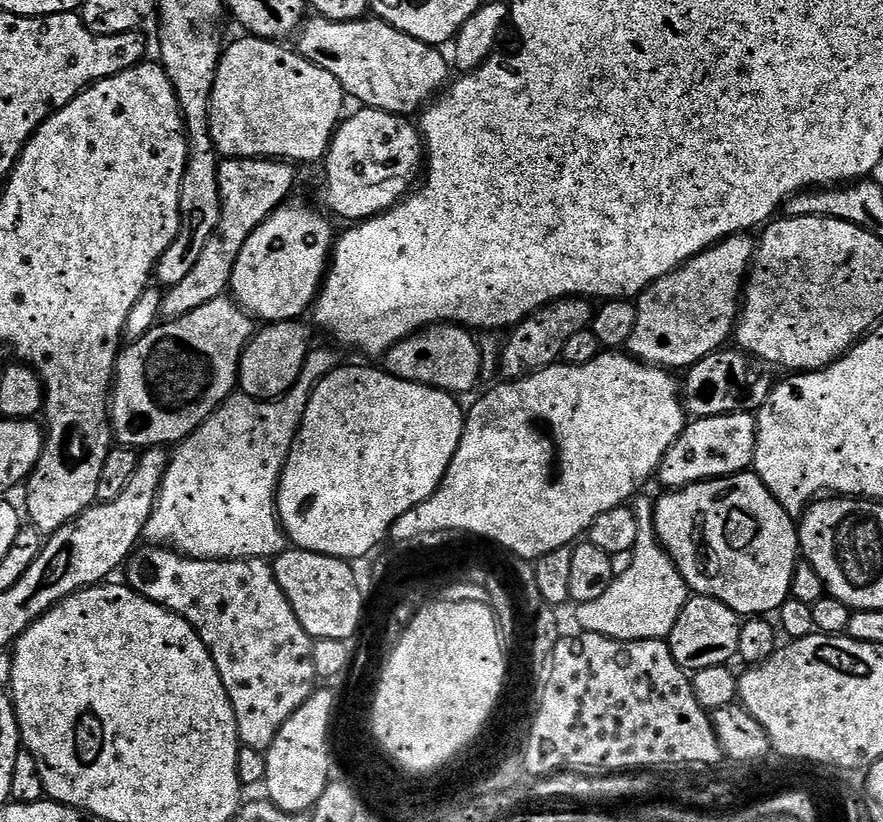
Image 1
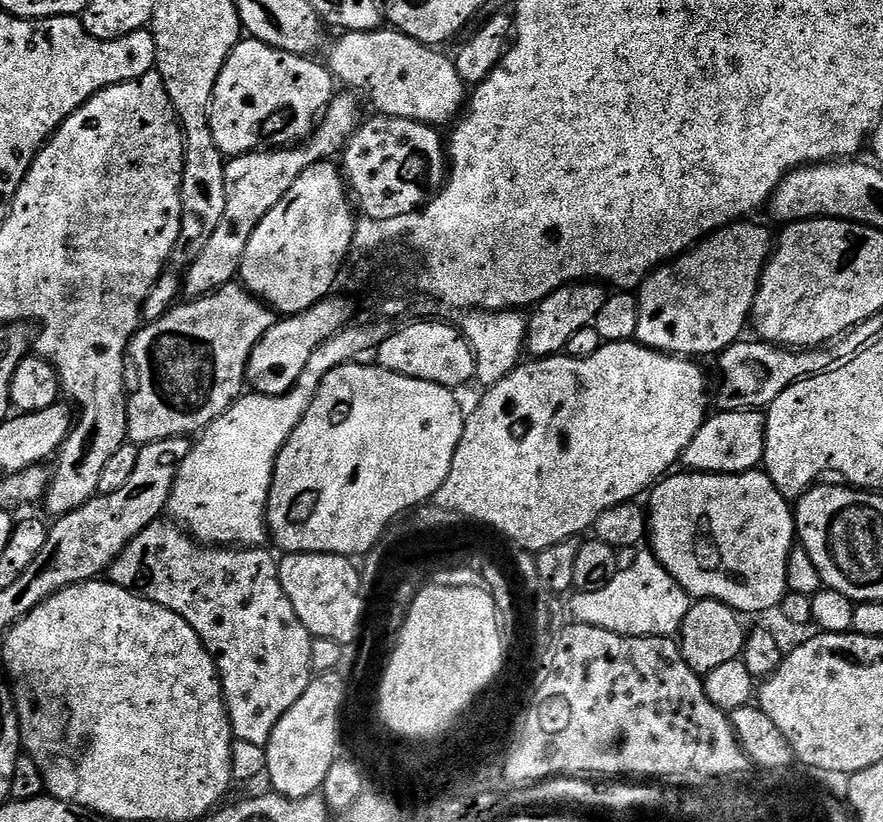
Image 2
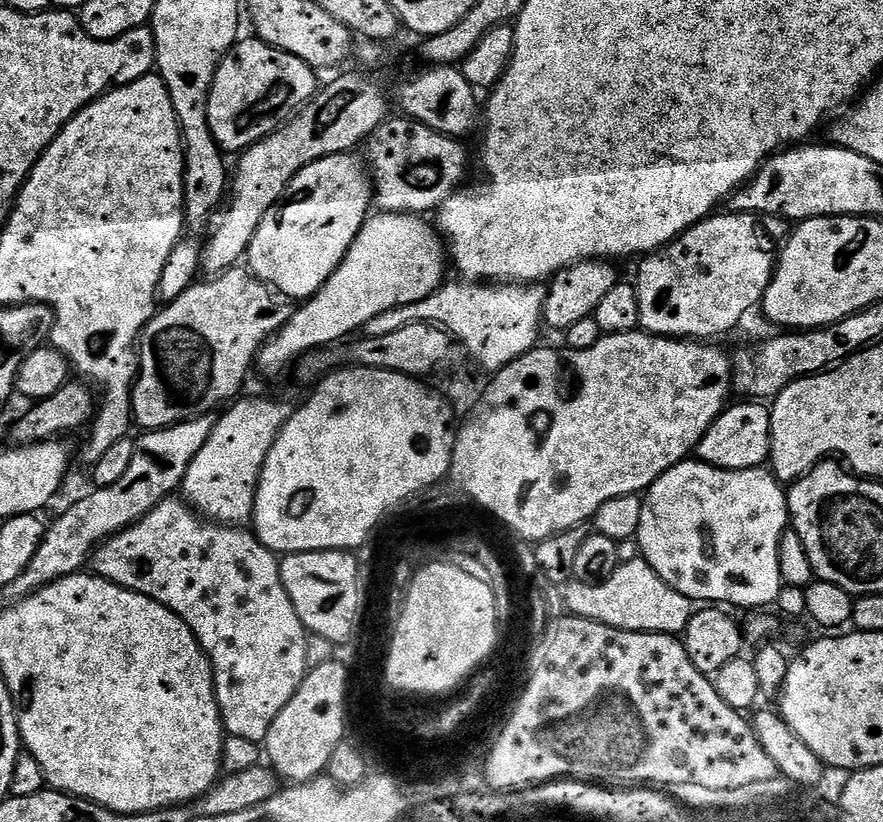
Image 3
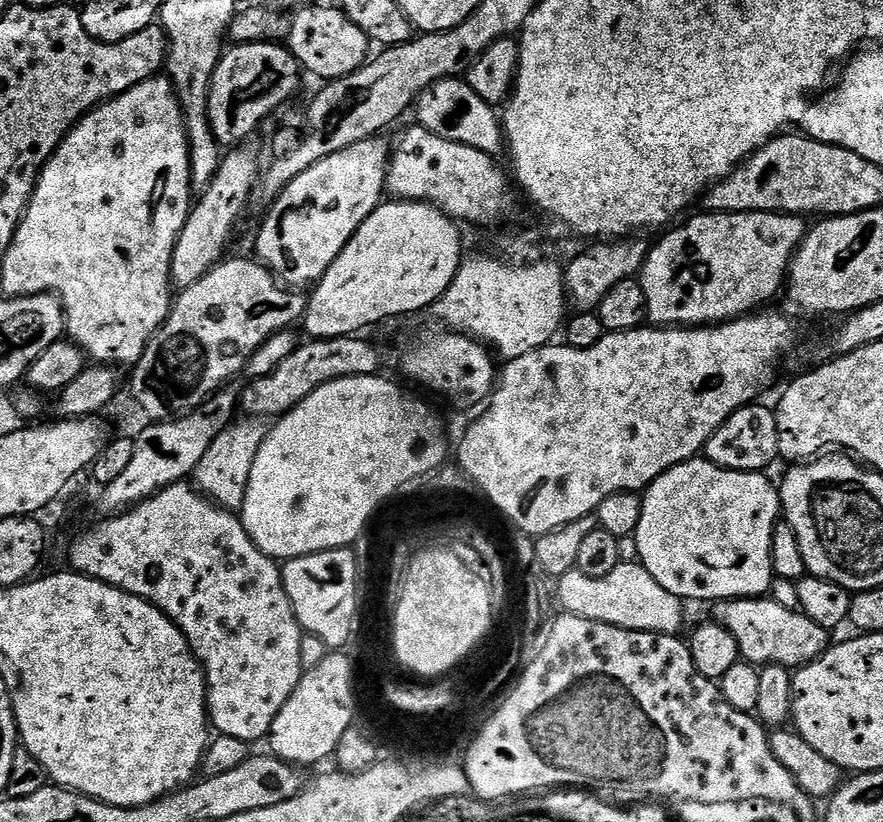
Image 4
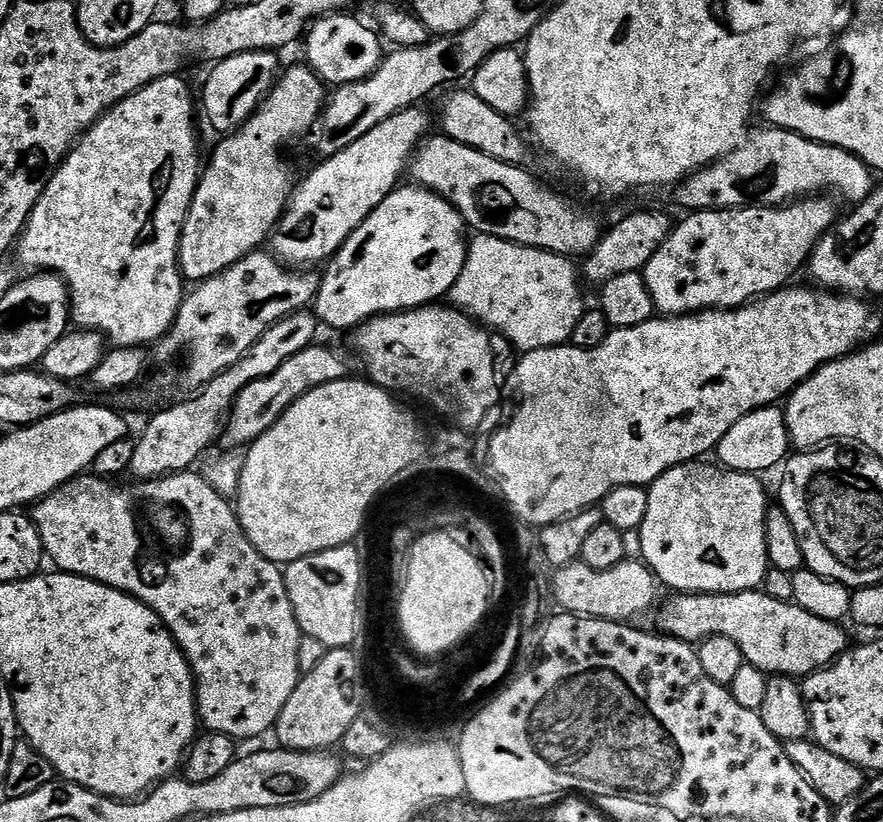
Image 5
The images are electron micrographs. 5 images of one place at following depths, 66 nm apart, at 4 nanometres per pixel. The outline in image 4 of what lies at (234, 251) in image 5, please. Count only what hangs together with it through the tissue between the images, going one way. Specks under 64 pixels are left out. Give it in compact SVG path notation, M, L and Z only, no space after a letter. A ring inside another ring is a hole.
M236 146L229 152L232 153L229 156L227 153L221 159L218 174L214 174L210 186L199 193L194 207L188 213L188 220L180 231L170 262L173 289L183 290L194 286L194 282L198 282L211 268L225 259L224 251L232 240L232 231L239 226L240 219L248 208L248 200L250 204L253 199L258 183L258 156L256 160L248 146Z

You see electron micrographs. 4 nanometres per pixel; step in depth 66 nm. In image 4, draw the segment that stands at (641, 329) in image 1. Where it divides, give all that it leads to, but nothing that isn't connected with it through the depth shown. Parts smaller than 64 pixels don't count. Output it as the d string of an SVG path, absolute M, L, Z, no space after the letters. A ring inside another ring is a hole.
M710 212L685 222L673 232L665 231L660 241L649 247L648 257L638 277L646 294L647 319L656 326L711 326L735 320L759 309L785 287L792 258L806 235L802 216L779 212Z

